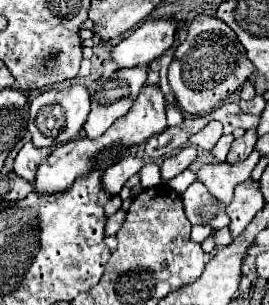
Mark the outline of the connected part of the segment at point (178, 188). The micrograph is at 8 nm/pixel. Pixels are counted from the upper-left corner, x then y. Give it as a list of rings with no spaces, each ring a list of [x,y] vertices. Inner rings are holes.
[[[187,168],[187,170],[183,172],[183,174],[179,174],[179,176],[175,176],[175,178],[171,180],[171,184],[169,184],[169,188],[181,194],[183,190],[187,190],[187,186],[189,186],[189,184],[191,184],[191,182],[193,182],[195,178],[197,178],[197,176],[195,176],[195,174],[193,174],[193,172],[191,172],[191,170]]]

